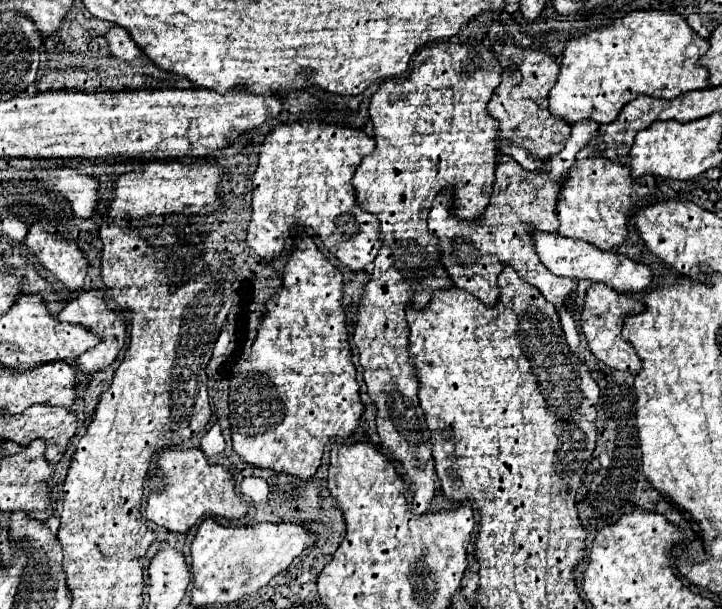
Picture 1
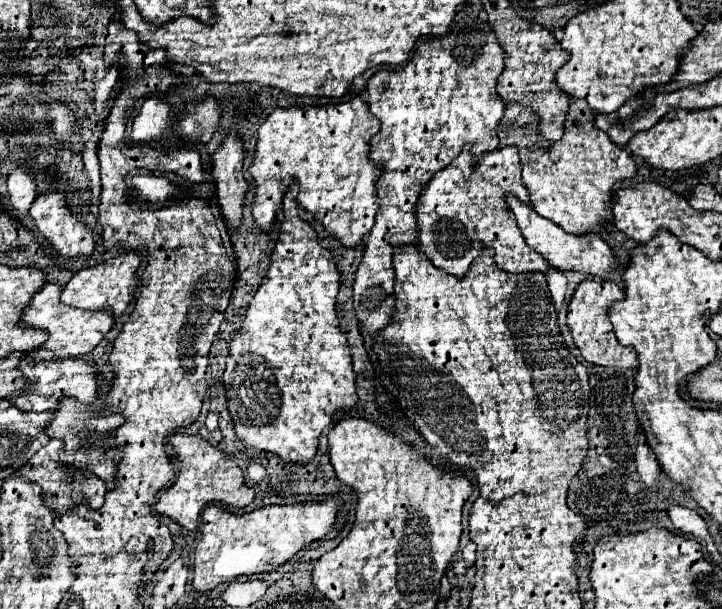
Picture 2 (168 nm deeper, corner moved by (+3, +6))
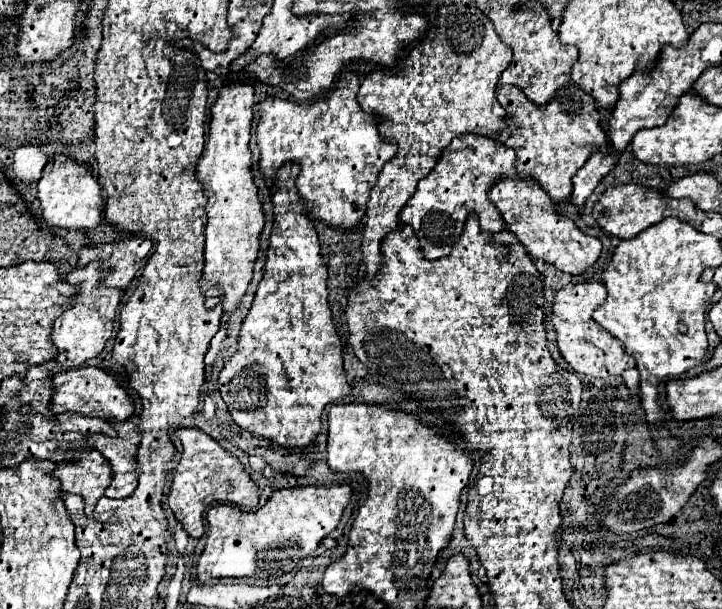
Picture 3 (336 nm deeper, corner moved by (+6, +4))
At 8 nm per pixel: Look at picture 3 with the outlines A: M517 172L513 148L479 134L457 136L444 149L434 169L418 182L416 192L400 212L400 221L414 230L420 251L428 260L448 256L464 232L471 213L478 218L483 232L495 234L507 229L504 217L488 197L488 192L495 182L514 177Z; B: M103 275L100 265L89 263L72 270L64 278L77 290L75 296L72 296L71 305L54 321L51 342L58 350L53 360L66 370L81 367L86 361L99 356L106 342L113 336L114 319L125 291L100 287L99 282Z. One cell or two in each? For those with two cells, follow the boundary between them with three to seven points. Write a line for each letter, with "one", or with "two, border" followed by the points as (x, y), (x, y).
A: one
B: one

